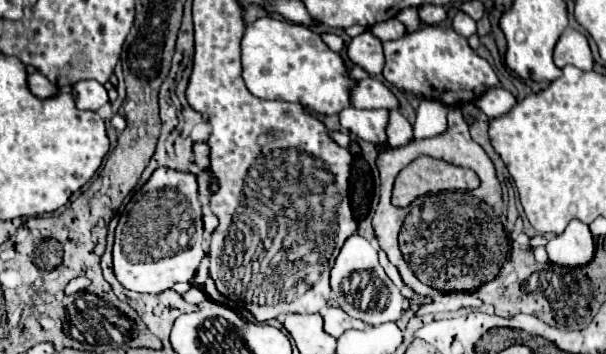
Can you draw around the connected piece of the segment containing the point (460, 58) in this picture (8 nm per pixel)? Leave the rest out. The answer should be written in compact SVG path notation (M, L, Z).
M425 26L413 34L405 34L401 40L385 42L385 68L383 76L405 92L419 94L423 98L435 98L449 102L475 100L479 94L495 86L495 72L487 60L479 58L467 44L467 38L457 36L451 28Z

